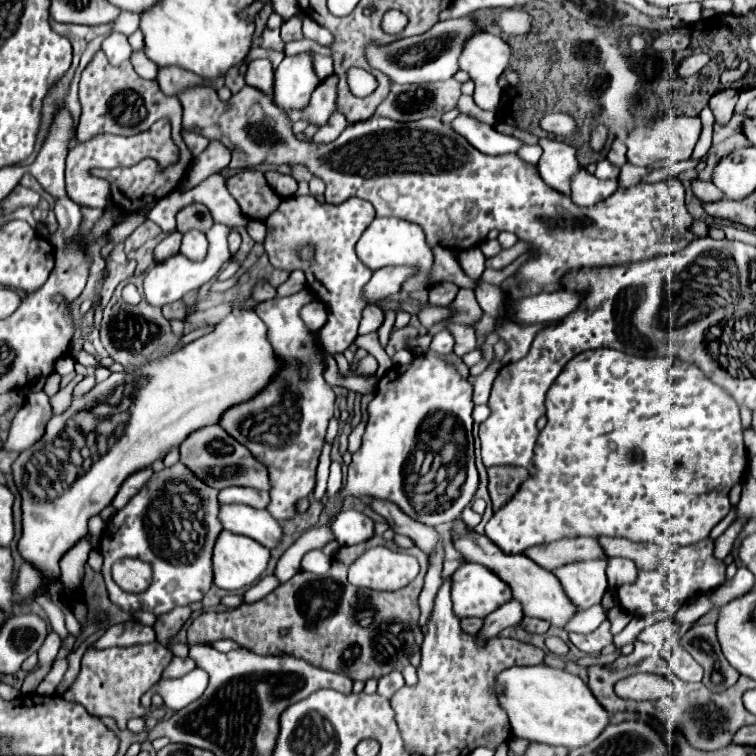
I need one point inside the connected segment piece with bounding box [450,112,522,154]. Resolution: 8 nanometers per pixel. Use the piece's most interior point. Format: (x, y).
(487, 139)

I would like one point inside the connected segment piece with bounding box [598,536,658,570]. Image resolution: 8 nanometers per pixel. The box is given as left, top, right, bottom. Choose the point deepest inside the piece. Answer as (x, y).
(645, 556)

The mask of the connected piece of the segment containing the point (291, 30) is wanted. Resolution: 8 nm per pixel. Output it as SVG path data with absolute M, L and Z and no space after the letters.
M290 18L282 24L282 40L292 42L292 40L302 40L302 18Z

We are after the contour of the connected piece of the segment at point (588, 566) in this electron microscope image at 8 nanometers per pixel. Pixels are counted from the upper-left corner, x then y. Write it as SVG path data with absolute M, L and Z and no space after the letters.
M588 560L566 564L554 570L554 576L560 580L568 600L576 604L578 612L600 604L608 586L606 564L608 560Z

